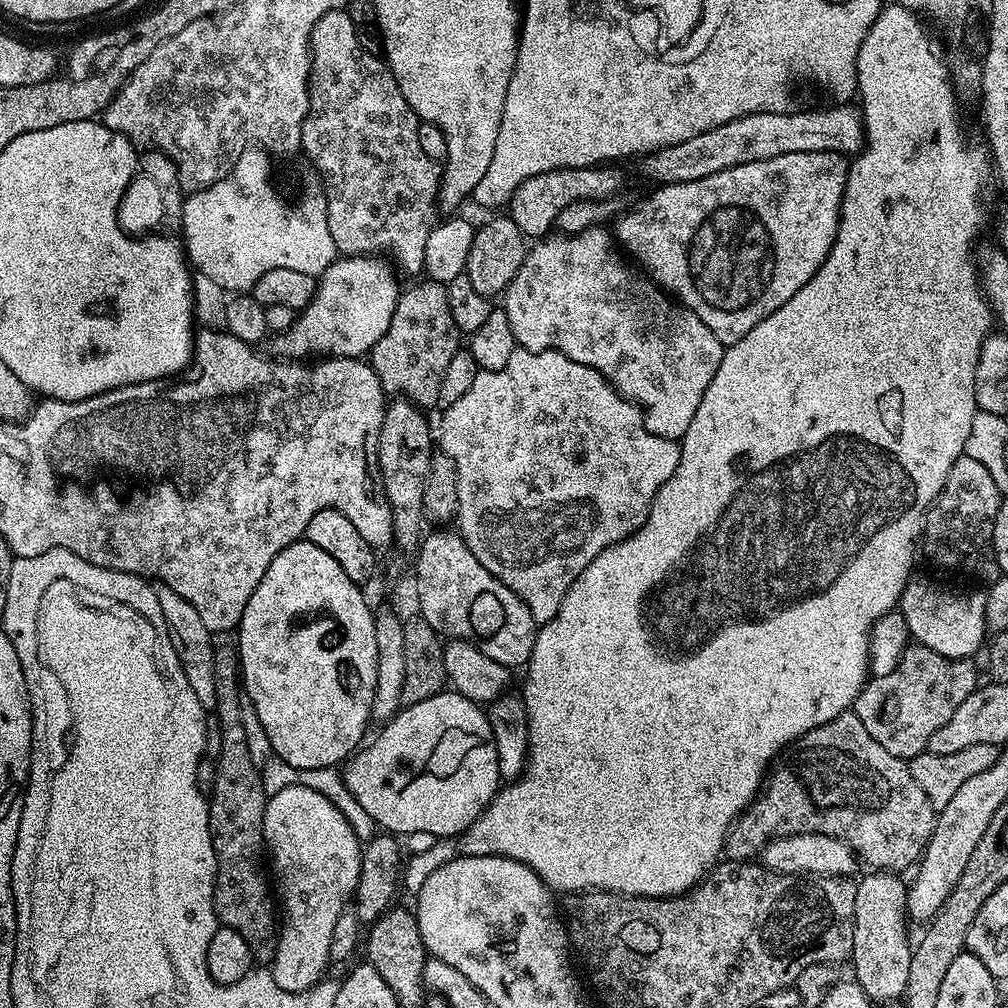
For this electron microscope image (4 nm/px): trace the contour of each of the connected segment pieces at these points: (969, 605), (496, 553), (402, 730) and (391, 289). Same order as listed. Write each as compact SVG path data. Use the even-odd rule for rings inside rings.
M910 582L904 587L900 595L898 611L906 618L909 637L915 643L926 646L938 654L951 660L962 660L975 657L975 652L981 648L986 640L986 602L987 595L981 592L947 592L944 588L935 588L932 584L916 584Z
M516 347L514 354L510 354L510 359L506 361L506 366L502 366L502 370L497 372L479 371L474 378L474 382L470 385L470 390L467 390L466 394L458 399L458 402L449 408L443 409L442 416L444 417L440 420L440 428L438 424L438 448L439 451L450 454L450 458L454 458L454 470L458 474L458 531L460 536L466 542L470 554L474 554L474 558L478 558L478 562L482 562L482 566L486 566L486 570L490 570L490 574L494 578L498 578L498 582L502 582L510 590L514 590L514 594L518 594L518 598L522 598L526 602L526 606L530 610L530 614L536 619L537 625L550 622L550 618L554 618L554 614L558 614L558 606L562 606L562 598L566 598L566 594L572 583L578 578L578 574L582 574L582 570L586 570L586 566L590 566L590 562L594 562L594 558L598 558L598 554L602 554L602 550L606 550L612 544L622 542L627 536L633 536L644 525L658 490L672 477L680 461L679 443L674 440L660 438L658 434L650 434L650 430L646 430L644 414L639 404L633 404L621 392L617 392L616 387L611 382L602 374L598 374L598 370L594 370L590 366L582 366L582 362L574 362L569 356L561 352L531 352L525 348Z
M445 690L426 698L426 702L401 707L381 728L384 729L373 738L372 745L361 747L343 769L350 794L362 802L366 814L385 833L425 832L428 838L459 837L483 814L502 784L487 711L470 698Z
M341 255L333 260L332 265L318 277L314 298L305 308L299 309L290 330L271 337L271 355L297 362L308 357L367 357L378 338L386 334L390 318L394 318L394 306L402 291L402 284L396 281L395 275L393 265L375 255Z

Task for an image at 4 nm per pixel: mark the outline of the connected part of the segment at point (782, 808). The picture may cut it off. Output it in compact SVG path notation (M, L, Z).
M849 710L838 714L838 718L826 722L814 730L810 730L806 735L799 736L795 742L788 745L786 755L775 761L774 767L770 772L770 779L763 785L762 791L757 795L756 799L741 812L740 817L732 824L732 827L729 828L728 836L724 840L723 855L727 857L728 860L748 862L753 858L759 857L761 853L763 853L766 845L776 839L777 836L826 834L827 836L838 838L844 844L849 844L857 857L859 857L863 863L865 860L865 862L869 864L867 866L869 869L900 874L903 873L903 868L910 867L909 869L911 869L913 865L919 861L920 857L924 855L924 847L928 845L928 839L932 837L932 828L936 824L936 817L937 813L934 811L932 803L928 801L926 794L922 794L922 786L918 786L918 782L914 782L907 763L899 760L894 754L890 754L890 750L885 750L883 746L878 746L878 742L874 742L874 738L870 738L870 730L866 730L866 726L862 726L862 722L856 716L855 711Z

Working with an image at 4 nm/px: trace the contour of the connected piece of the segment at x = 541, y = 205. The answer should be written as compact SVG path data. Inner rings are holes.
M593 166L591 168L559 168L546 174L538 174L514 190L511 204L507 205L507 215L522 230L525 237L543 238L553 231L561 210L572 202L583 200L609 200L623 193L624 172L620 166Z

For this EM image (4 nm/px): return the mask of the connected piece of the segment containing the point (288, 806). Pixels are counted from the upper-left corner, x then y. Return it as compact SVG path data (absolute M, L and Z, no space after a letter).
M288 786L267 799L264 811L264 846L270 857L274 892L282 913L278 924L276 953L270 961L270 971L274 982L278 982L282 990L311 992L325 979L324 971L332 960L334 926L338 926L338 918L353 903L360 877L362 841L344 820L342 813L324 795L306 786Z

